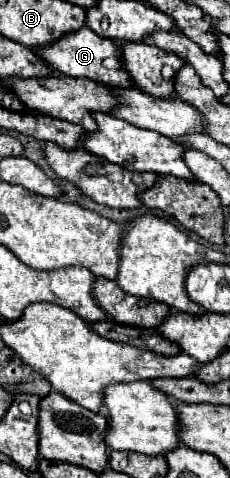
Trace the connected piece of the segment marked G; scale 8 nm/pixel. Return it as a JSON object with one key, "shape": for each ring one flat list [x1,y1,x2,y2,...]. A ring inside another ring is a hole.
{"shape":[[83,26,81,30,73,32,73,34,65,34,61,36,57,42,51,42,49,46,41,46,41,48,35,48,35,54,39,58,45,58,45,62,65,74,65,76,73,76,73,78,89,78,93,82,99,82,99,84,107,84,107,86,131,86,131,78,127,74,127,70,123,68,123,62,121,62,121,52,119,52,119,46,115,40,109,40,109,38,101,38,97,34,93,34,93,30,89,30,87,26]]}

